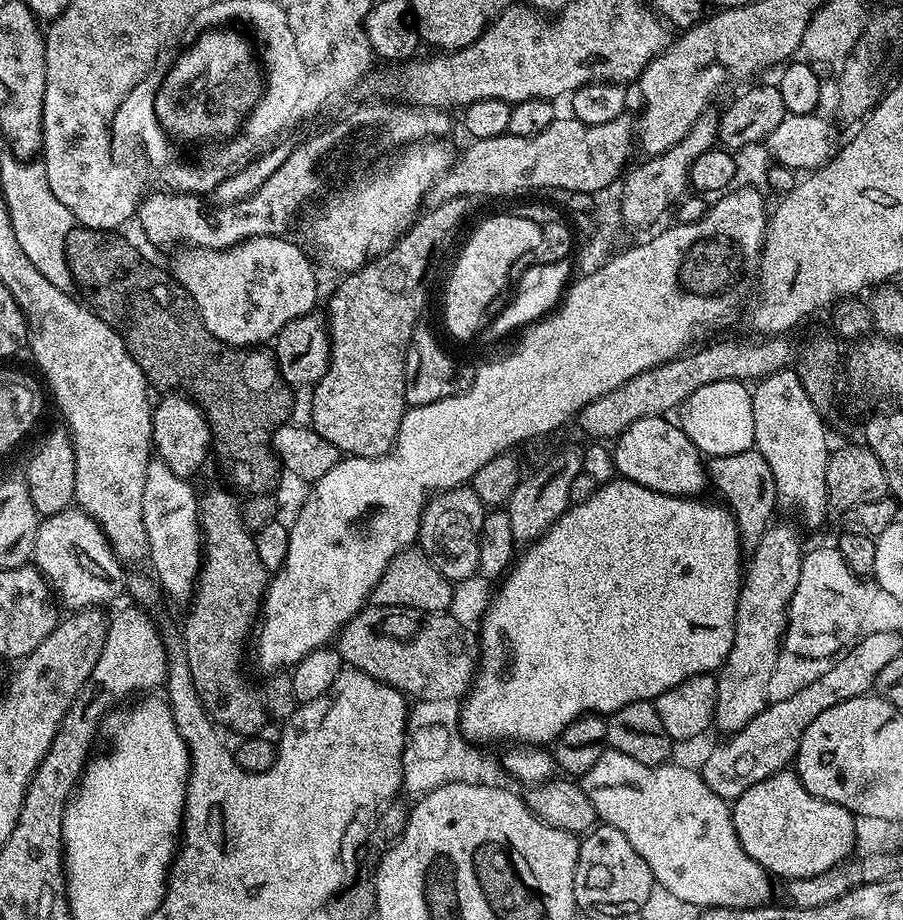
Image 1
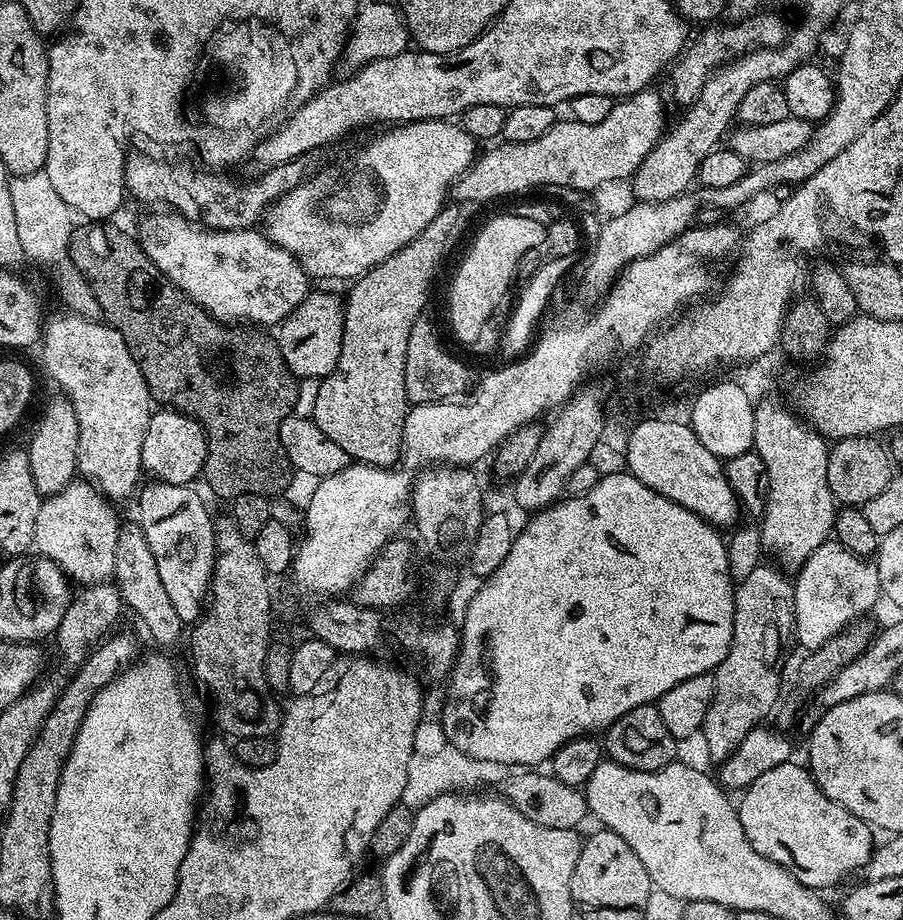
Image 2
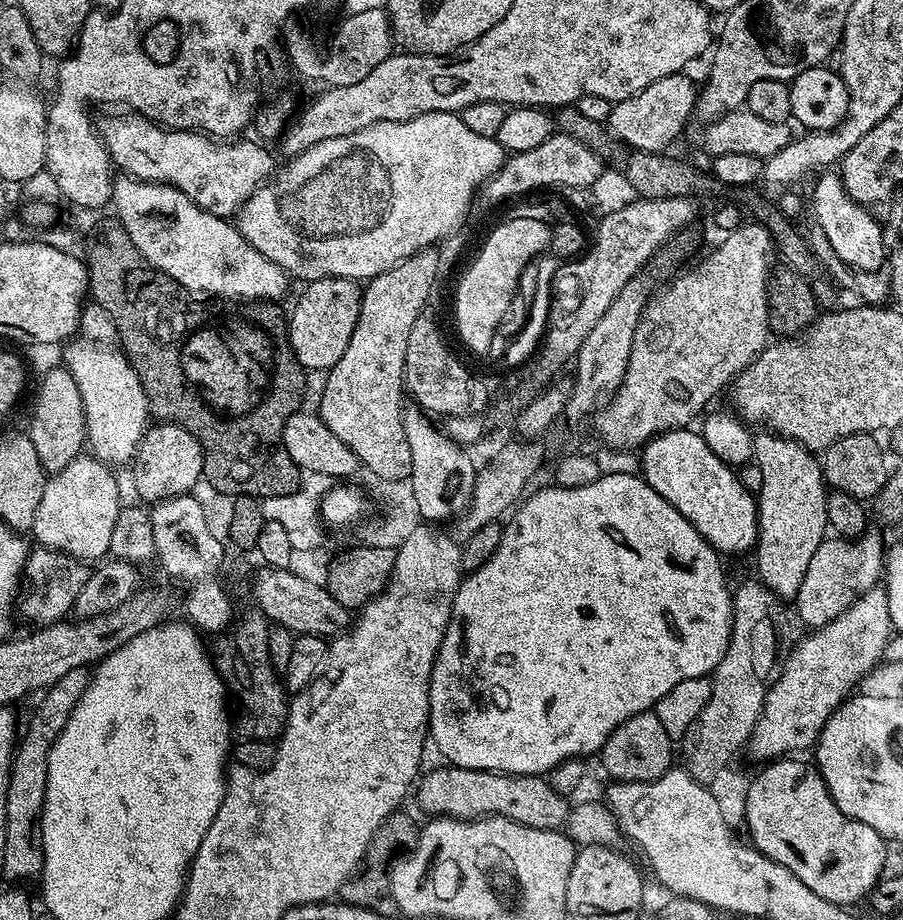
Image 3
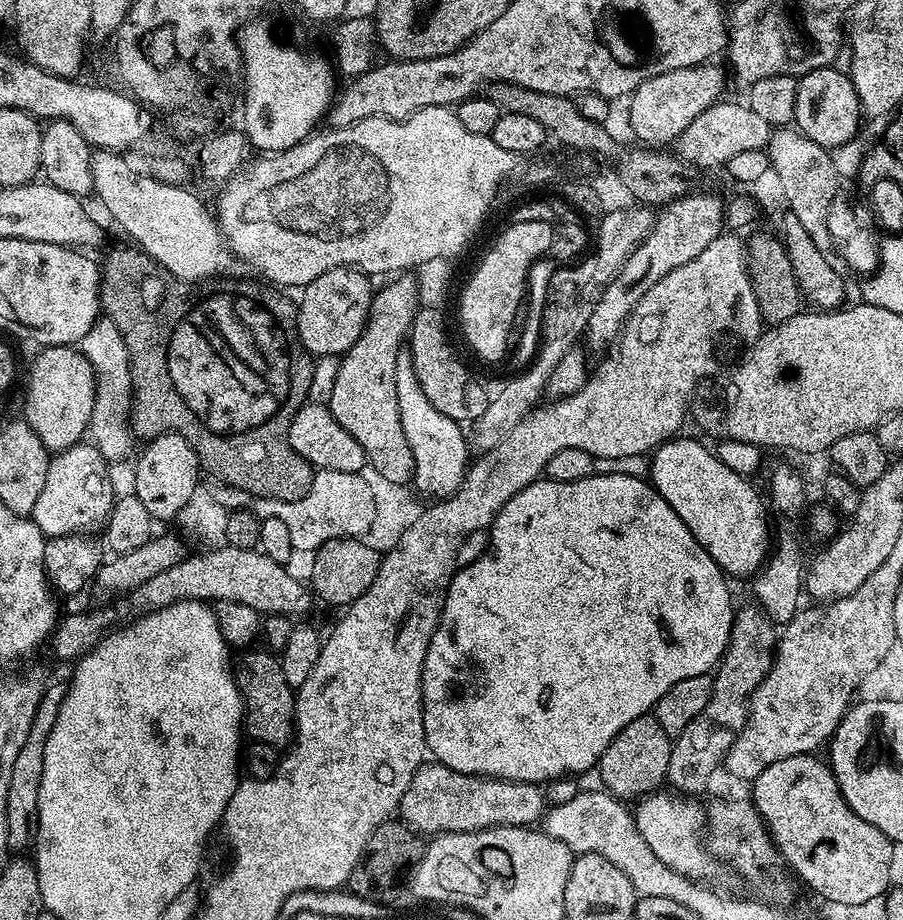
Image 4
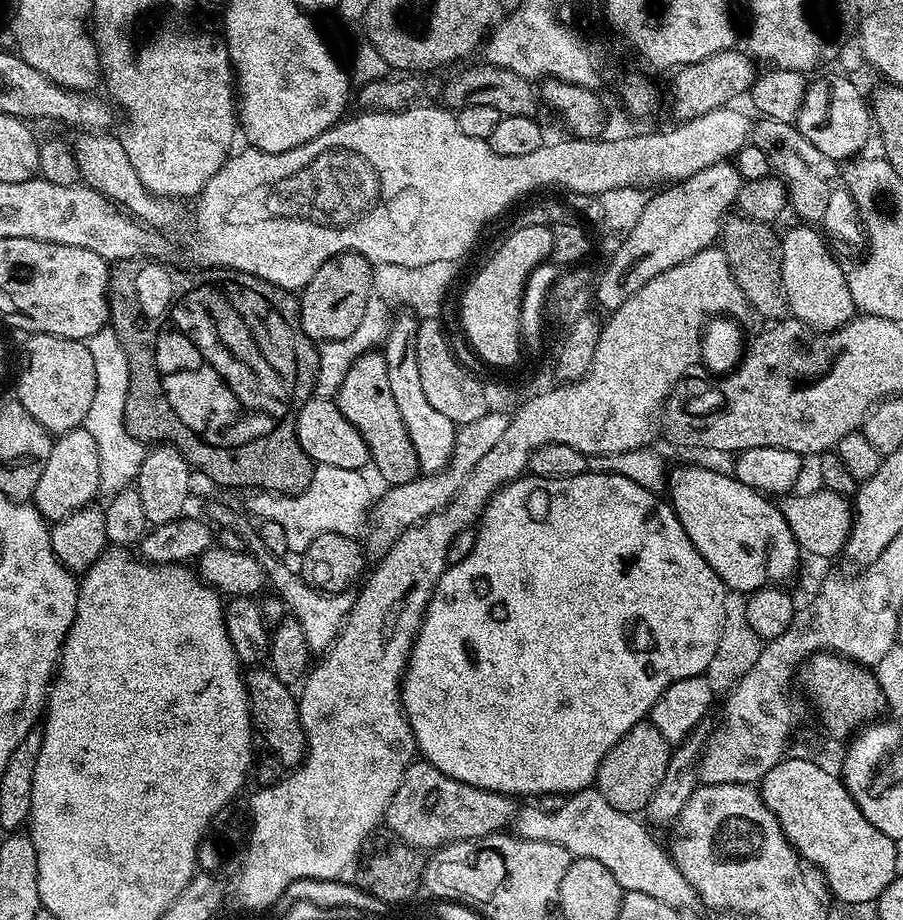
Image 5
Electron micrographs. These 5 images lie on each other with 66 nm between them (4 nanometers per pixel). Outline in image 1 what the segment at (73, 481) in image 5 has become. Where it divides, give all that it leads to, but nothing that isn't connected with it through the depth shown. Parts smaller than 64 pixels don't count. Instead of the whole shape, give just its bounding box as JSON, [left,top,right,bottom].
[32,506,125,609]

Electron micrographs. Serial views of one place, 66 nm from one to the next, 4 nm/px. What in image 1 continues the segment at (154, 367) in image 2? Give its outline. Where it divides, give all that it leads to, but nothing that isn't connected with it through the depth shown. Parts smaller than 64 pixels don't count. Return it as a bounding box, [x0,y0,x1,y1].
[64,226,294,496]

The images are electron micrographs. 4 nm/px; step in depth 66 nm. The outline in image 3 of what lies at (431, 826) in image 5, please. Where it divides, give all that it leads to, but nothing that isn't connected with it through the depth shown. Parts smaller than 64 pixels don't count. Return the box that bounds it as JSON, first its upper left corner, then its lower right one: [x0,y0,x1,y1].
[414,767,569,832]

